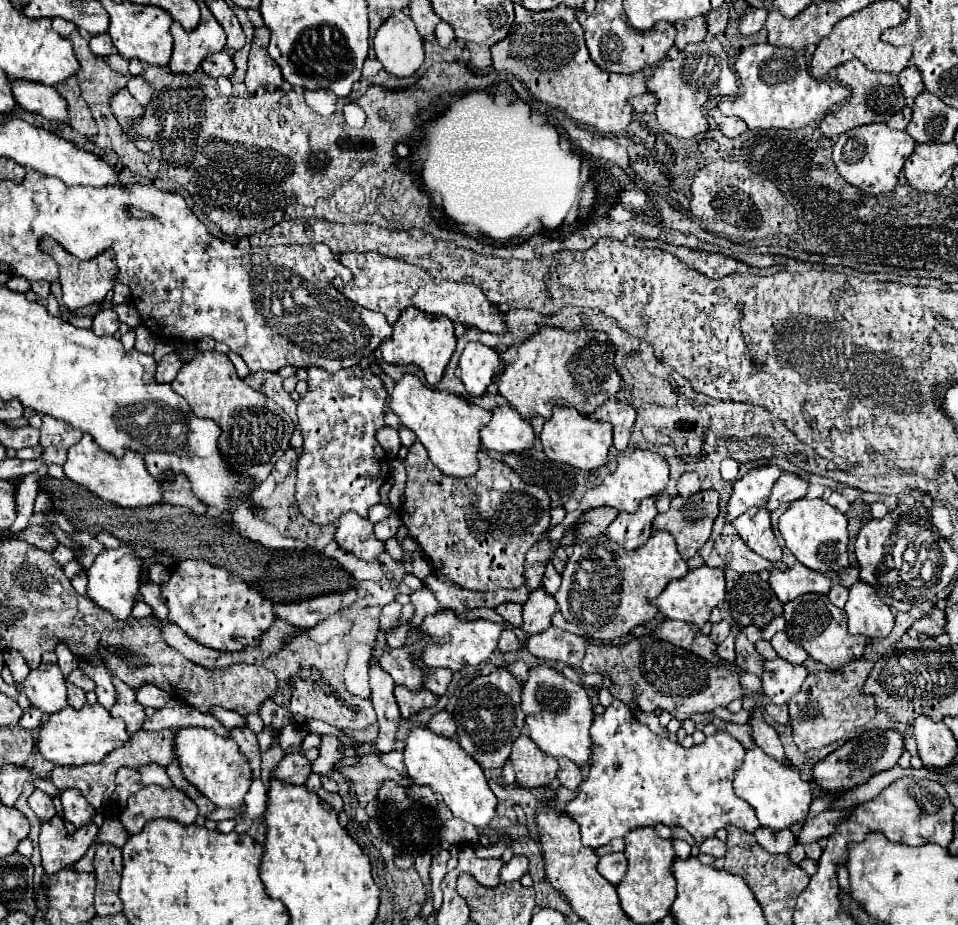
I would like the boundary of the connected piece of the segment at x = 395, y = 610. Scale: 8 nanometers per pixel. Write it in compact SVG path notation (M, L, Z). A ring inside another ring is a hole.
M396 601L390 602L382 609L380 618L380 626L382 631L396 626L399 617L401 616L402 605Z

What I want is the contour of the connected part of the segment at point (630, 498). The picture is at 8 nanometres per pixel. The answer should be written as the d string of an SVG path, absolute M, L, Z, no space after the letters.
M635 450L633 454L629 456L619 456L617 458L617 470L611 472L609 476L605 476L603 484L589 490L583 500L579 502L578 509L566 514L564 520L554 527L549 533L549 540L553 544L553 553L559 548L559 542L563 537L563 532L569 524L575 522L580 515L593 508L593 506L613 506L617 510L625 510L625 512L635 512L639 508L639 502L643 498L649 498L649 496L659 496L665 486L667 486L667 480L669 480L669 464L663 456L651 452L651 450Z

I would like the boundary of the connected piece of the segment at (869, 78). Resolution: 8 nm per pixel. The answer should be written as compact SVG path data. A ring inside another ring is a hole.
M849 60L837 68L837 78L843 86L847 86L851 90L851 96L837 112L831 112L821 120L821 132L827 138L835 138L841 132L847 132L855 126L863 126L863 124L871 124L871 122L887 122L887 118L891 118L905 106L905 96L901 94L901 86L899 86L895 74L871 72L863 62Z

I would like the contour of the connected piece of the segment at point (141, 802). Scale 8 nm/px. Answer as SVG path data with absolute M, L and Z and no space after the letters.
M147 786L127 800L127 808L119 816L129 834L137 834L147 822L157 818L195 824L197 806L179 788Z

